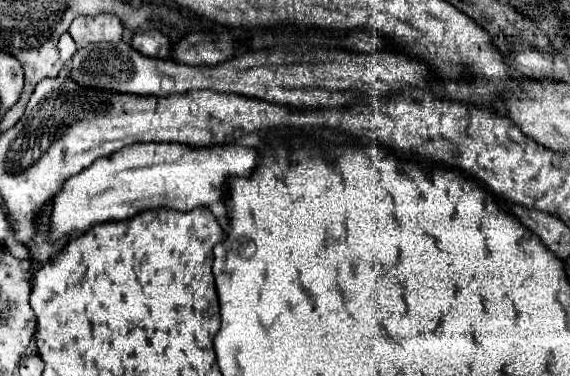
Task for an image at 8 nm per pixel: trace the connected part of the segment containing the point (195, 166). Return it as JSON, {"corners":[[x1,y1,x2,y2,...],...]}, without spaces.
{"corners":[[160,142,160,144,132,144,130,148,122,148,108,158,96,160,90,168,72,176,58,196,52,200,52,216,50,216,50,240,58,240,62,236,72,234,74,230,82,232,92,228,94,224,104,224,110,220,132,218,144,210,156,208,174,208,174,210,192,210,198,206,206,206,210,202,224,200,224,184,228,176,250,176,258,162,256,148,244,146,210,146,210,148,190,148,178,142]]}

